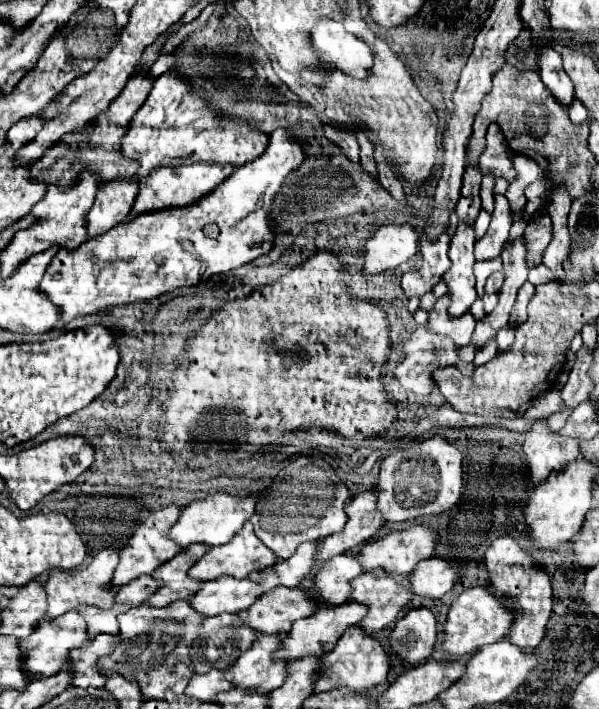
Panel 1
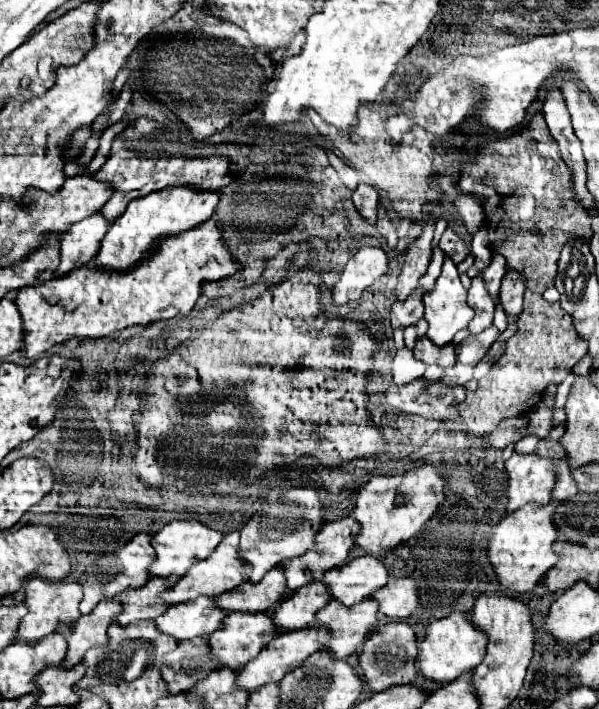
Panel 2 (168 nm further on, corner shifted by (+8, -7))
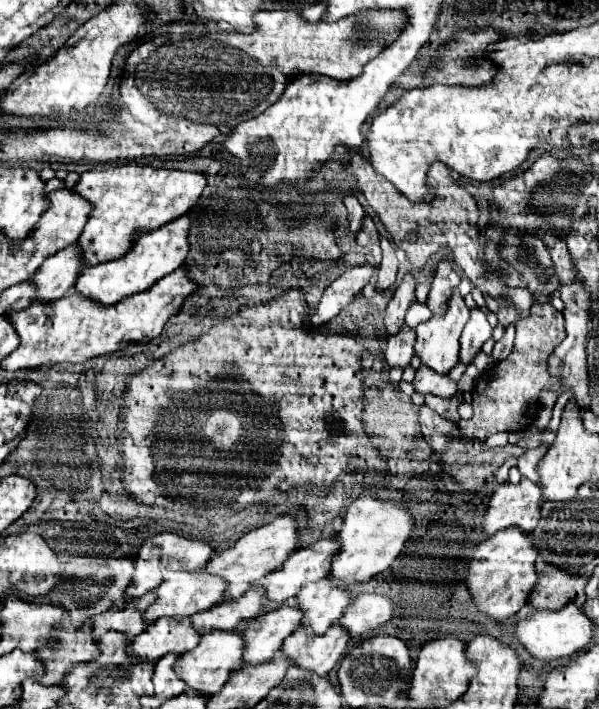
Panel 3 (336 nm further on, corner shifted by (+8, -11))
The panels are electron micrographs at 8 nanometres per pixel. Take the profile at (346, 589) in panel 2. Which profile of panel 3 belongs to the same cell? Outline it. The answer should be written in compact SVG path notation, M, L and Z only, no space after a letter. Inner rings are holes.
M326 577L314 583L302 585L298 593L298 607L304 611L304 625L310 625L316 635L328 631L332 623L336 623L344 609L354 603L354 595L348 589L336 585L334 579Z

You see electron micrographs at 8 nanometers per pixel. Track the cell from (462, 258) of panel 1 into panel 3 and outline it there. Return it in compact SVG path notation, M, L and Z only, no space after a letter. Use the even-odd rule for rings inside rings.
M454 289L452 297L446 303L444 313L442 315L434 315L430 321L420 323L416 327L416 345L414 345L414 349L420 355L422 365L432 367L438 373L448 373L458 361L458 351L460 351L458 339L460 339L462 327L468 323L468 319L470 319L470 309L466 307L464 299L460 297L460 291Z

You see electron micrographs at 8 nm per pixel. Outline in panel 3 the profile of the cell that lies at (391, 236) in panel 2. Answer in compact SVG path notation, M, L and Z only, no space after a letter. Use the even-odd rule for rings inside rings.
M382 241L382 263L378 267L376 289L388 291L396 281L396 271L398 271L398 259L396 259L394 245L390 245L390 241Z

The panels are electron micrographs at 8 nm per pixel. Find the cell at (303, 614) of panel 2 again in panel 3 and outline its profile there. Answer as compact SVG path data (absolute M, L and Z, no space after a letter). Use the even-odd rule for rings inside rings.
M282 605L276 611L252 619L242 635L246 643L244 663L258 665L274 659L274 655L282 649L284 639L290 637L292 631L300 625L300 619L302 609L296 605Z

